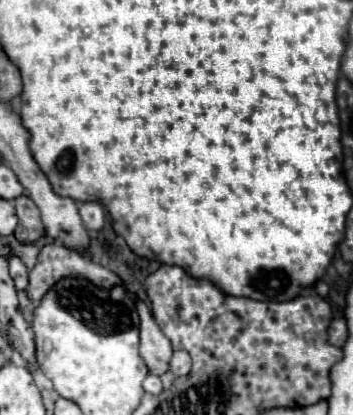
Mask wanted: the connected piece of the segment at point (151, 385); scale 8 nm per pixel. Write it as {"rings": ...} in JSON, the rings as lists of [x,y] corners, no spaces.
{"rings":[[[147,375],[145,381],[143,381],[143,389],[145,389],[147,393],[159,395],[159,393],[163,391],[163,383],[161,383],[161,379],[159,379],[157,375]]]}

